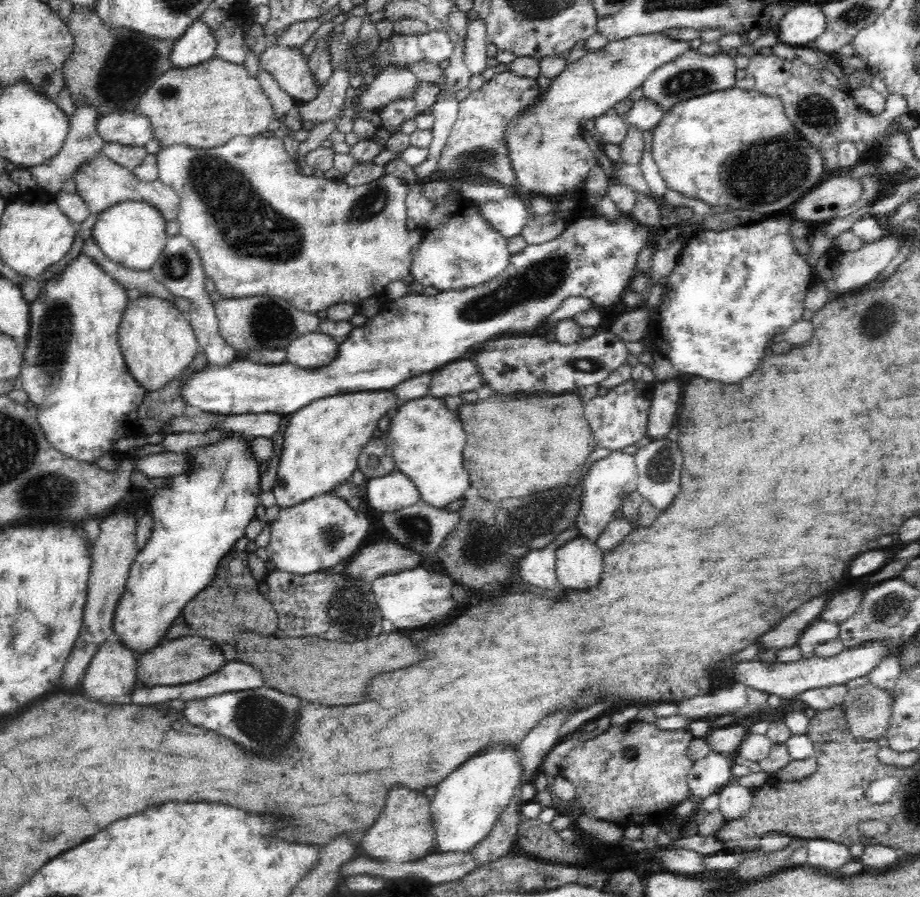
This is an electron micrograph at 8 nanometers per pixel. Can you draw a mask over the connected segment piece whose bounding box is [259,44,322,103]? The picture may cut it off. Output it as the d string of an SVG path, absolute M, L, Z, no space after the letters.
M269 44L260 54L259 68L265 68L292 98L300 103L314 100L322 86L313 80L308 60L301 54L300 48L286 48Z

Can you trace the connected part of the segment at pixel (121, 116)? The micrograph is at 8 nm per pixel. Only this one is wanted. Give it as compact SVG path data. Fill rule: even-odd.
M114 110L103 114L96 130L104 142L124 146L143 146L153 138L151 120L136 110Z

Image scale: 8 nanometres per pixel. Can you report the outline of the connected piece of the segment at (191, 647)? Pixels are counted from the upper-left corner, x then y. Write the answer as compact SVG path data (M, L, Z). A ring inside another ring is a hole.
M192 634L169 641L147 650L137 659L137 679L144 686L176 686L200 680L226 664L222 649L213 640Z

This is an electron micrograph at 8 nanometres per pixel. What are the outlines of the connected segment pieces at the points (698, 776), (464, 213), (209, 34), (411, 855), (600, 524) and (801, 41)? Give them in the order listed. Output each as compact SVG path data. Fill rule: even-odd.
M712 751L706 758L696 760L687 778L690 787L688 799L699 804L708 795L718 793L724 785L732 781L733 764L732 755L727 756Z
M432 178L420 188L422 195L434 202L434 208L422 226L423 238L413 258L411 274L423 287L434 287L438 291L464 290L485 284L502 274L512 257L507 238L489 225L476 202L472 204L469 199L460 200L458 195L450 198L452 184L452 178Z
M199 18L183 32L172 46L173 67L188 68L215 59L216 36L214 30Z
M394 786L386 798L386 806L372 828L360 840L364 854L379 861L395 863L420 860L434 848L434 823L431 822L431 802L422 794L404 786Z
M612 450L605 458L593 462L588 467L586 476L582 478L581 508L573 526L578 530L579 536L595 543L606 528L606 524L610 524L614 517L622 515L622 500L637 490L638 482L635 458L621 450Z
M798 3L778 23L779 42L800 47L816 40L826 28L826 15L820 5Z

